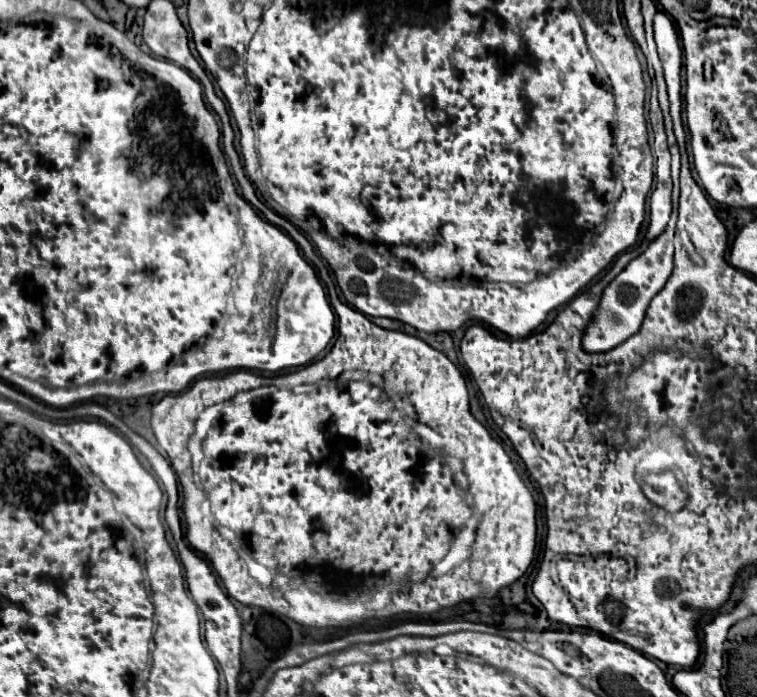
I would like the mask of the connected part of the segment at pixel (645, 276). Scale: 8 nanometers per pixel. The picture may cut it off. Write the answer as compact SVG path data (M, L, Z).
M680 152L671 154L673 190L671 195L672 213L669 219L669 226L663 230L663 234L659 234L649 244L649 248L641 256L637 256L635 260L631 260L627 264L627 268L605 288L601 304L599 304L599 312L595 314L595 320L591 320L591 324L587 326L587 332L583 336L583 348L587 352L607 352L607 350L615 348L617 344L621 344L623 340L627 340L631 334L635 334L641 328L641 322L645 318L645 310L647 310L649 302L665 286L667 278L671 276L671 270L674 267L673 240L678 220L678 201L680 196L680 159Z

